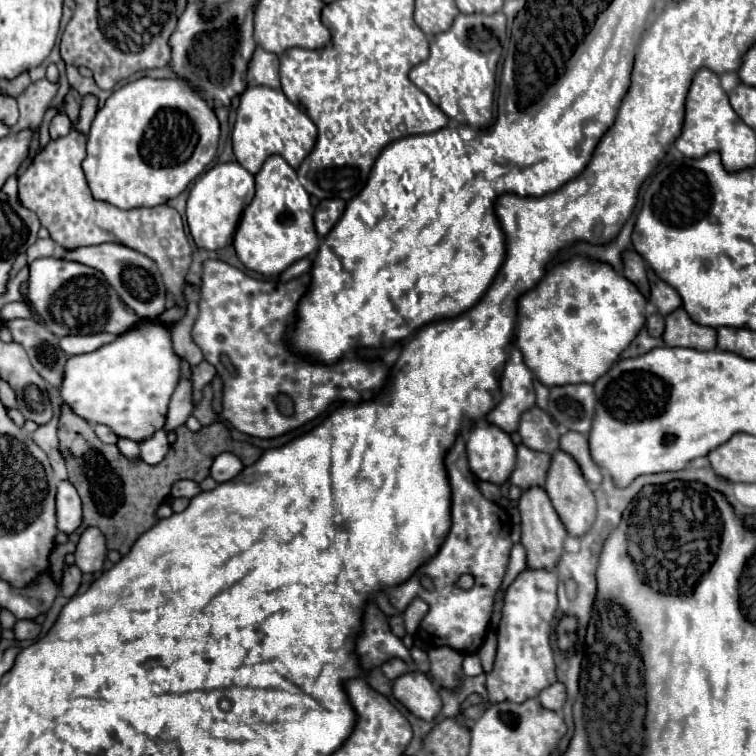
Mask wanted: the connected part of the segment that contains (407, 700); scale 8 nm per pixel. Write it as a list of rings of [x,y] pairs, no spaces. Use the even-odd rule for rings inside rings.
[[[411,671],[393,681],[395,699],[405,705],[415,717],[433,721],[441,711],[441,699],[429,677],[421,671]]]

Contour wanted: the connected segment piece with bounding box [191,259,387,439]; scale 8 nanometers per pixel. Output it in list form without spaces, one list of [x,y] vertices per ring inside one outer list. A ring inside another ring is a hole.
[[[207,259],[203,263],[203,283],[201,283],[201,297],[199,297],[199,317],[193,325],[193,341],[199,345],[199,349],[205,355],[205,361],[209,361],[217,373],[223,377],[225,387],[223,387],[223,413],[221,417],[231,423],[237,431],[269,439],[283,435],[291,429],[301,427],[303,423],[315,419],[321,415],[333,401],[363,401],[367,395],[375,395],[379,389],[385,385],[385,367],[383,363],[365,363],[359,359],[343,359],[335,365],[323,365],[323,363],[309,363],[303,361],[301,357],[293,355],[287,345],[285,345],[285,329],[295,321],[295,309],[297,301],[305,295],[309,287],[309,275],[301,275],[299,279],[293,279],[289,283],[279,283],[279,281],[259,281],[243,271],[219,261],[219,259]],[[221,355],[227,355],[237,371],[233,377],[219,361]],[[285,393],[293,399],[295,411],[293,415],[283,415],[275,403],[275,395]]]

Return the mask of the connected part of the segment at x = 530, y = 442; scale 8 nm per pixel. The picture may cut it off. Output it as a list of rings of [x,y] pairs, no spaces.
[[[533,407],[531,411],[525,411],[521,415],[519,435],[523,439],[523,445],[527,445],[533,451],[555,453],[559,449],[557,425],[551,419],[551,415],[541,411],[539,407]]]

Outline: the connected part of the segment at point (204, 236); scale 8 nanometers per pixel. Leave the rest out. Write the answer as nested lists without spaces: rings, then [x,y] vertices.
[[[217,163],[207,173],[203,173],[193,183],[187,199],[187,225],[195,245],[209,251],[231,245],[241,213],[249,205],[253,195],[255,195],[255,179],[239,163]]]

